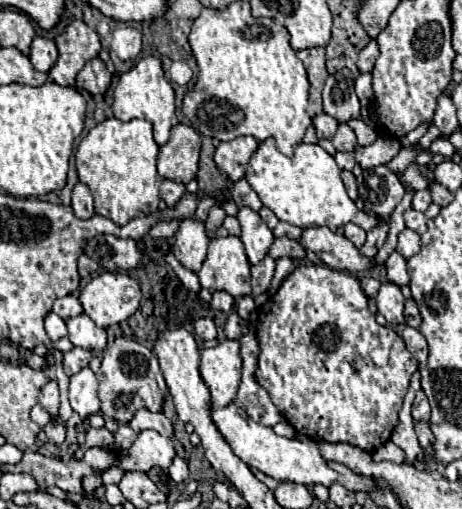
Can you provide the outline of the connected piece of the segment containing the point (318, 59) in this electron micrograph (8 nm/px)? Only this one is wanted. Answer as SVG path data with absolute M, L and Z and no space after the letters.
M315 46L315 48L305 48L297 50L297 58L305 64L307 76L310 84L309 89L309 114L311 117L323 112L321 104L321 90L327 78L327 68L325 68L325 48Z

